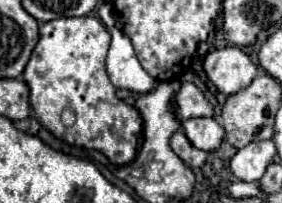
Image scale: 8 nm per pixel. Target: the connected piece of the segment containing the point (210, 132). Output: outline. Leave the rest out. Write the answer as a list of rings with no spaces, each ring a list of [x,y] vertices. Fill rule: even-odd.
[[[188,118],[184,120],[188,140],[200,150],[216,150],[224,138],[224,128],[214,118]]]

